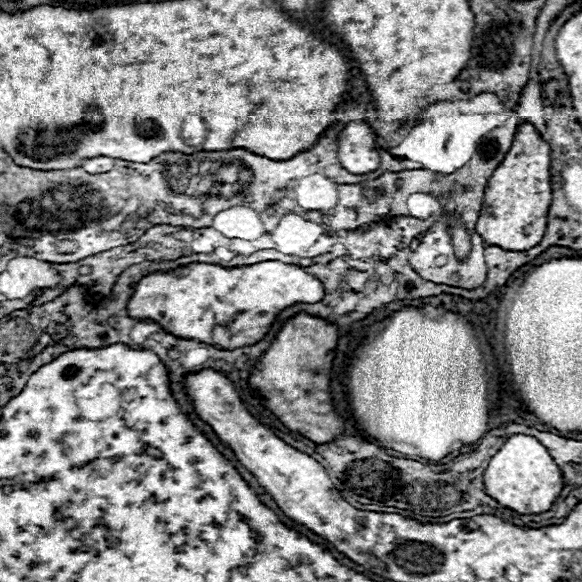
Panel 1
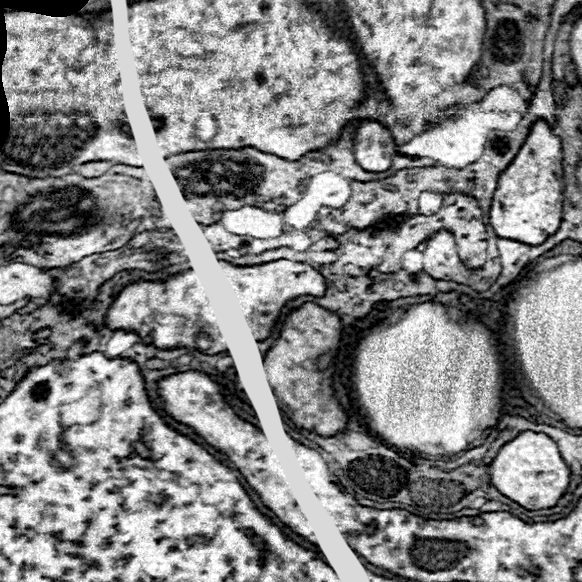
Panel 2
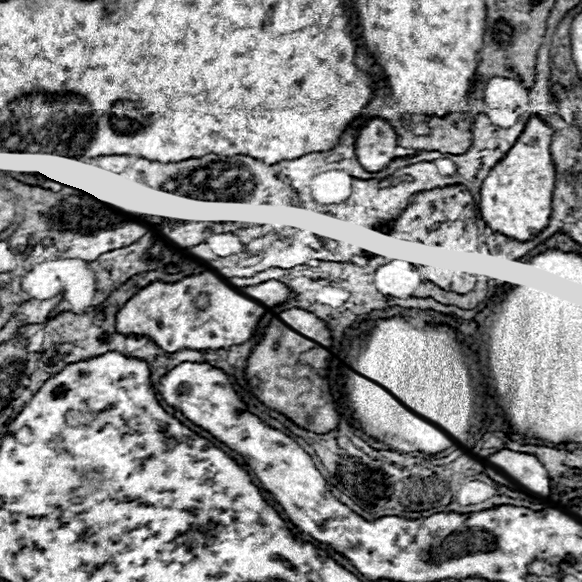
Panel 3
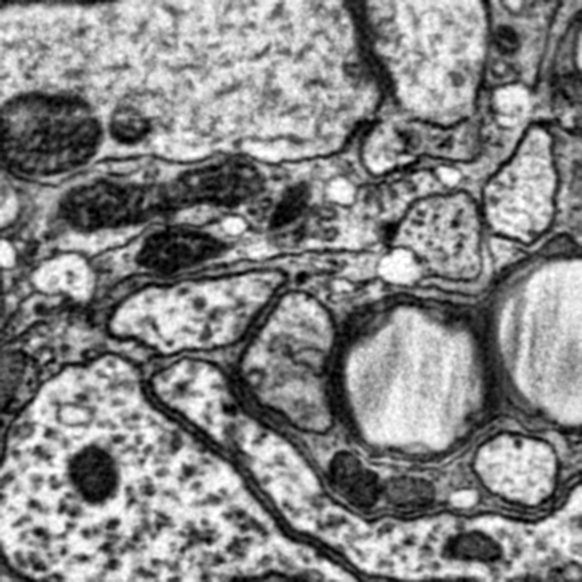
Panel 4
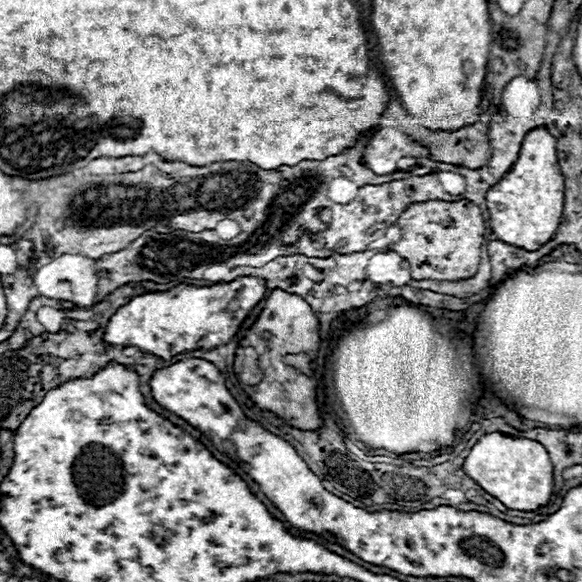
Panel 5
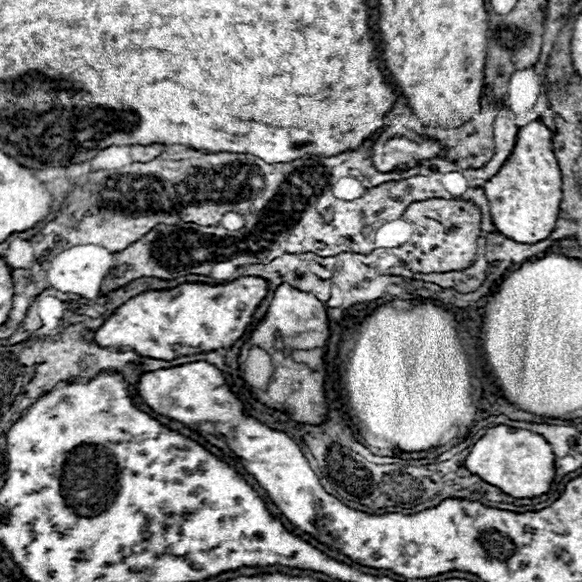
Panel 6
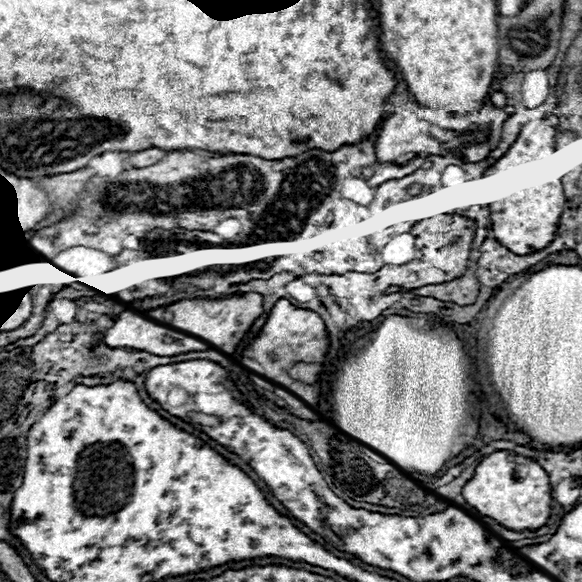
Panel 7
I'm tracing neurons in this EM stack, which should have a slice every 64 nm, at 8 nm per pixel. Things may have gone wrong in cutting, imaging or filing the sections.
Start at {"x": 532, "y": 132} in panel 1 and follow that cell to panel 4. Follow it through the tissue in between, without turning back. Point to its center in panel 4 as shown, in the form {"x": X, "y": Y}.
{"x": 519, "y": 202}

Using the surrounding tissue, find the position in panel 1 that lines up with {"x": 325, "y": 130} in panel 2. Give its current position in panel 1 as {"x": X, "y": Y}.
{"x": 317, "y": 133}

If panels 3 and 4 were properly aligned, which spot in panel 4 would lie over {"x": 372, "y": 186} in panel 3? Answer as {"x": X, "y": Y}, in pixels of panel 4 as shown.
{"x": 373, "y": 191}

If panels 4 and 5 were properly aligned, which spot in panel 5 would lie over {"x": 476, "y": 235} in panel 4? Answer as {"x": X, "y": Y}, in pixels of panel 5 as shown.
{"x": 477, "y": 241}

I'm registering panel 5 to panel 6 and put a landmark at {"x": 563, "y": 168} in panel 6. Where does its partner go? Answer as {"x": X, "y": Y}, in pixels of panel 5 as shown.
{"x": 568, "y": 175}

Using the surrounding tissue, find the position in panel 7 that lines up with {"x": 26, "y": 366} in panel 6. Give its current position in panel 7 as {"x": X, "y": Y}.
{"x": 42, "y": 363}

